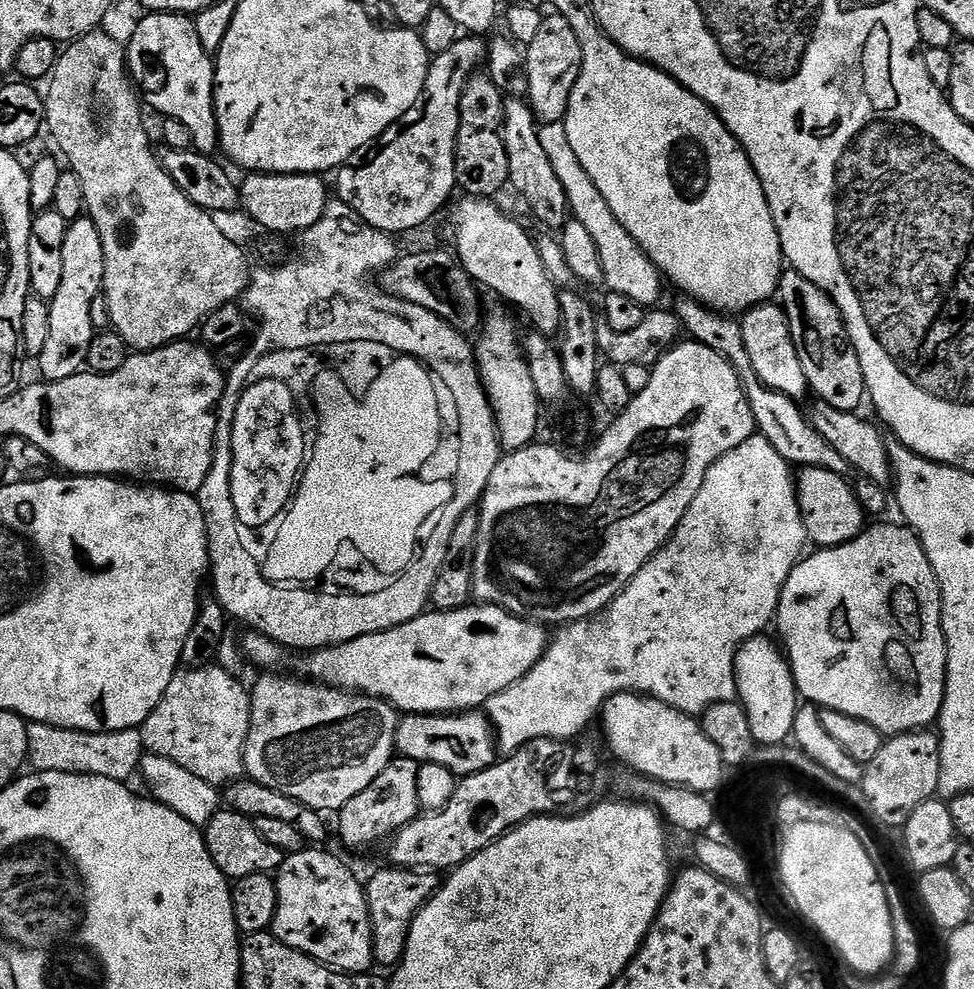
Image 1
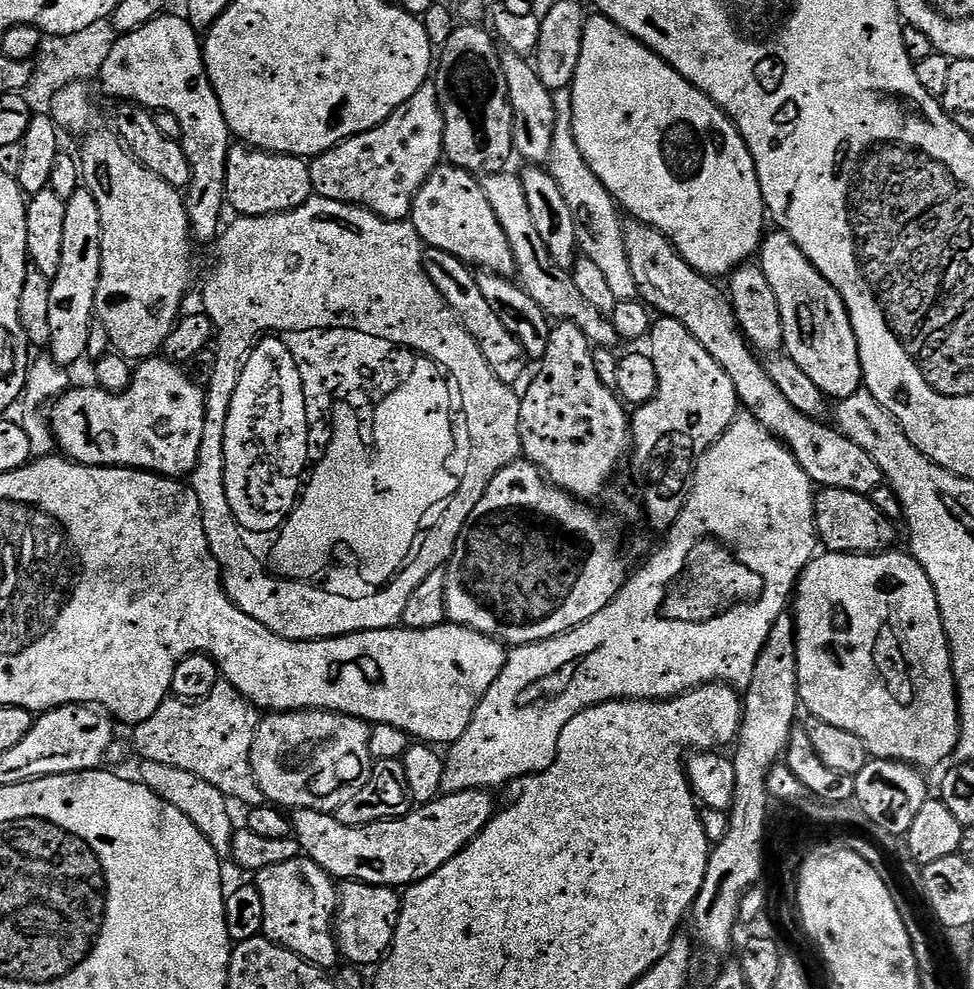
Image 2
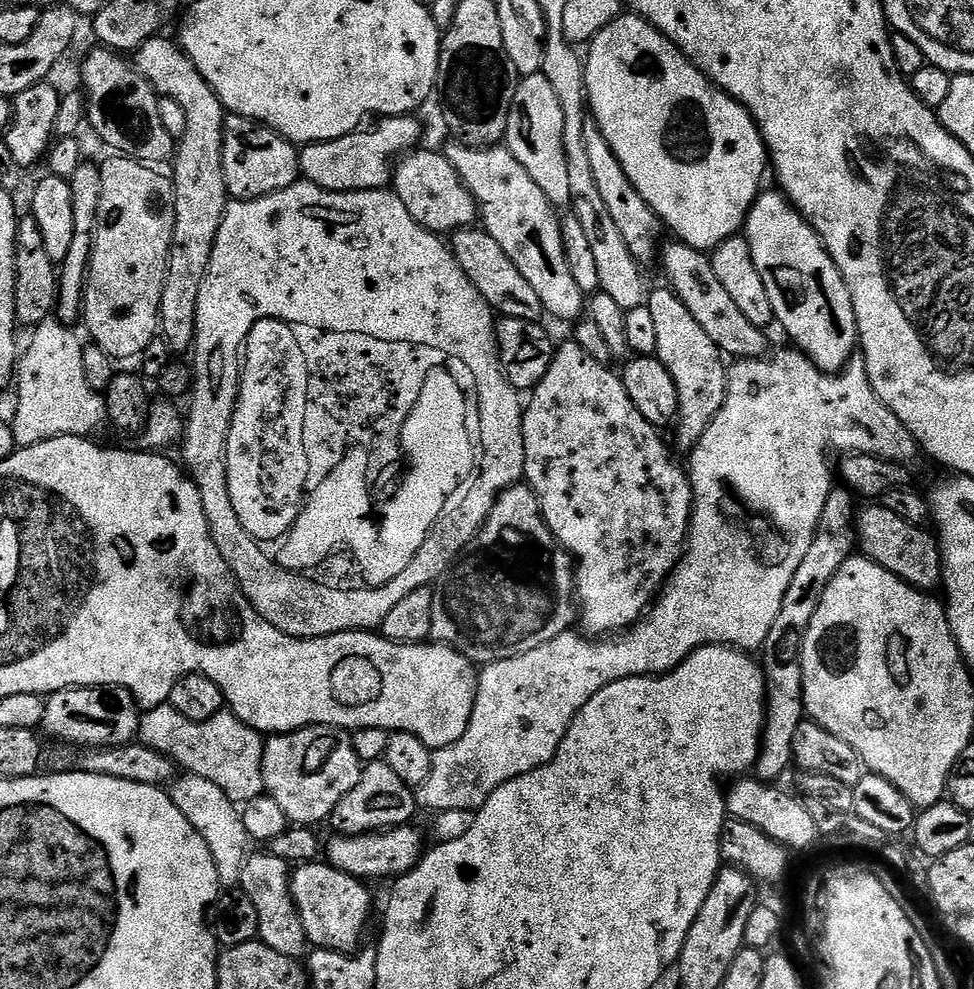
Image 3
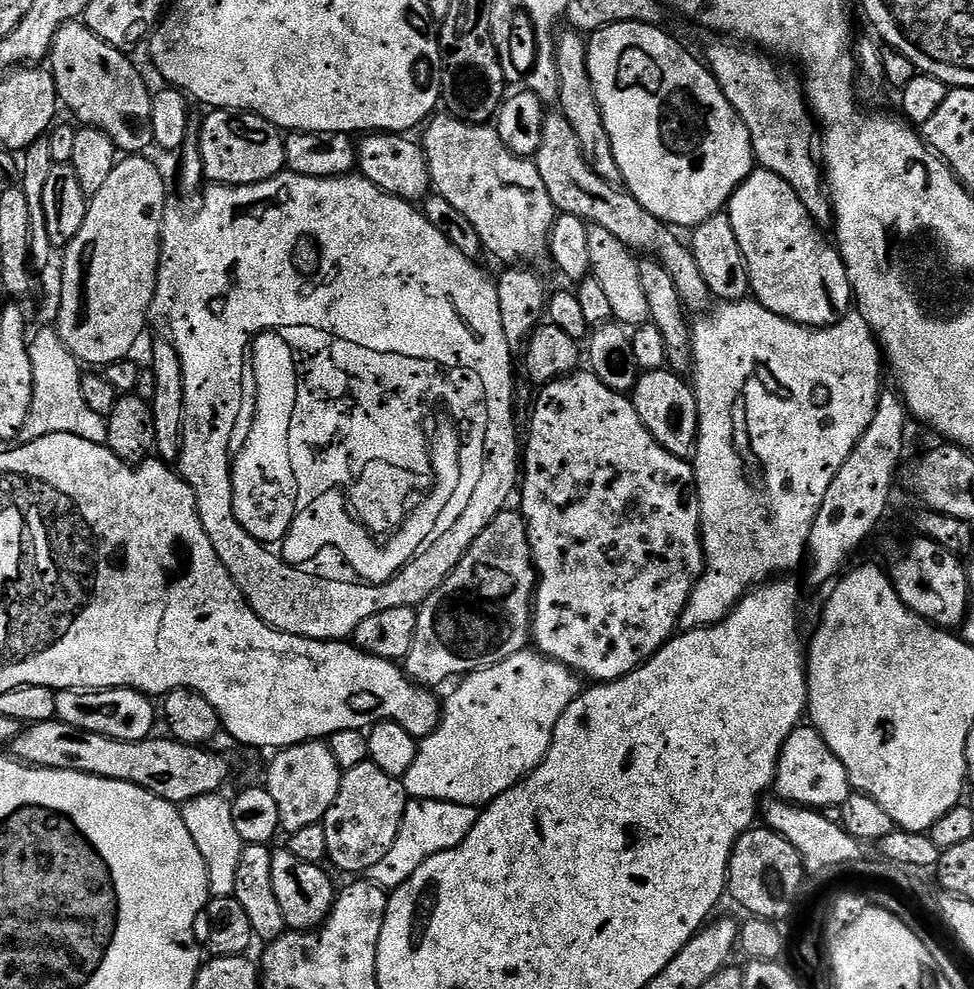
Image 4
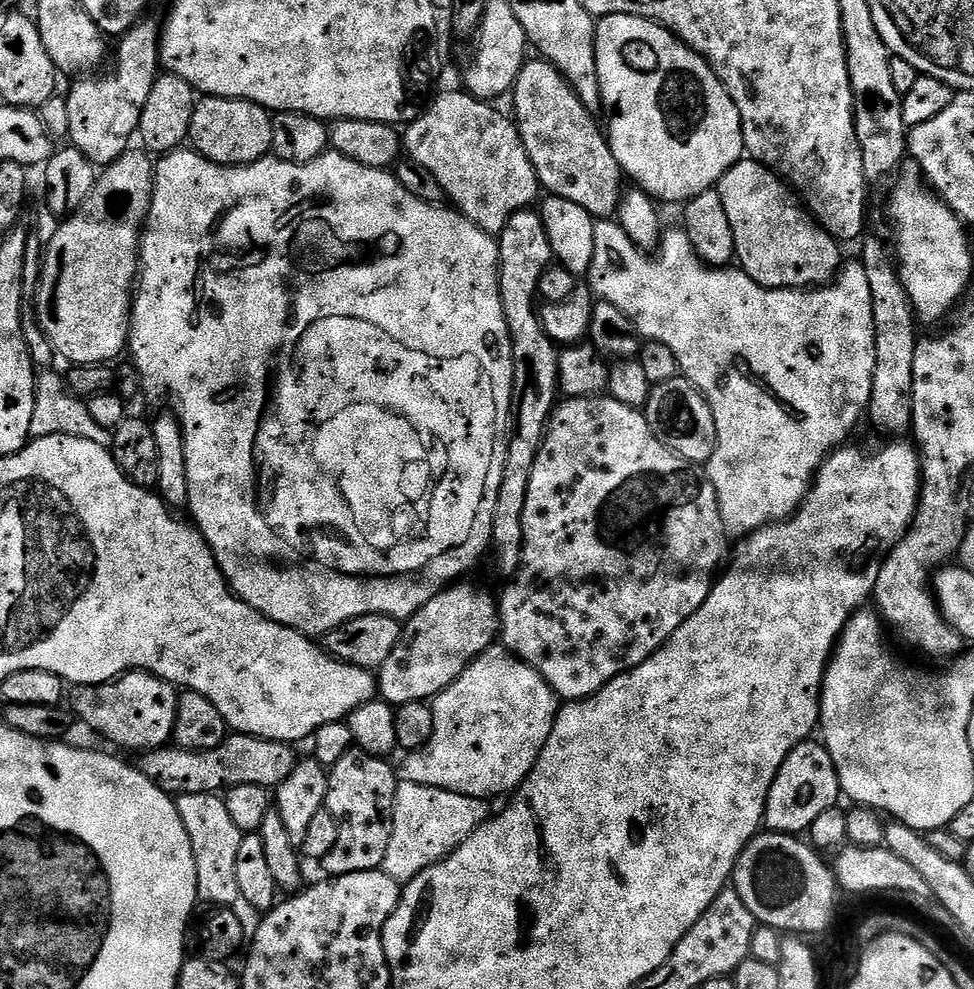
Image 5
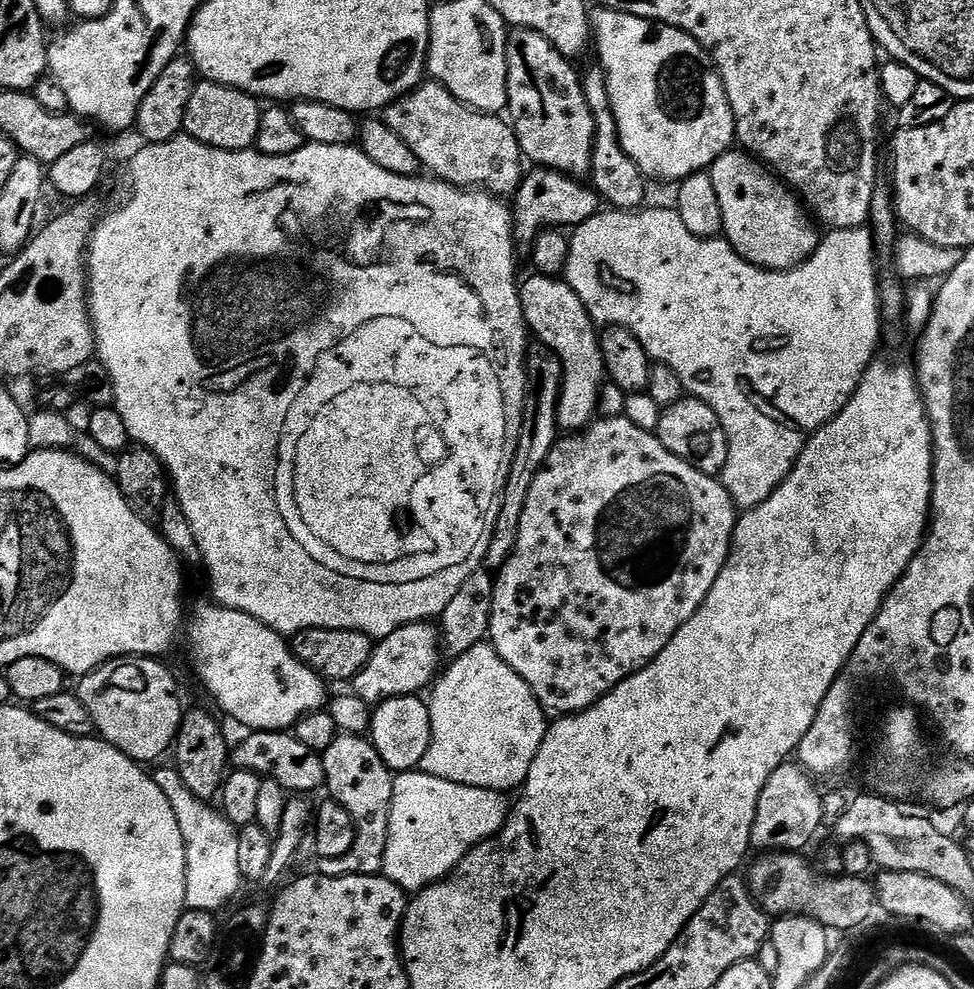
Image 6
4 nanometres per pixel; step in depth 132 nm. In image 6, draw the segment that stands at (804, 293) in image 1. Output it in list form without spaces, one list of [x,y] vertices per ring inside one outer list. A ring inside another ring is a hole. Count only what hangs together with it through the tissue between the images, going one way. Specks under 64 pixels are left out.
[[[743,150],[724,152],[712,164],[710,175],[714,182],[714,191],[718,193],[718,206],[722,206],[723,235],[742,259],[759,268],[787,272],[814,254],[822,236],[821,233],[816,233],[817,225],[807,207],[779,176],[769,171],[755,156]]]

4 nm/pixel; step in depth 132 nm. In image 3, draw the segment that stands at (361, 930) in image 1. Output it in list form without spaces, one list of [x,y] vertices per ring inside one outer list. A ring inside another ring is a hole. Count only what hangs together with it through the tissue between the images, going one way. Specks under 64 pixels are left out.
[[[267,850],[253,851],[242,866],[238,888],[258,910],[259,940],[270,946],[270,950],[278,950],[278,954],[286,954],[291,960],[299,961],[309,951],[310,945],[302,930],[296,904],[292,901],[290,865],[282,858],[274,858]]]

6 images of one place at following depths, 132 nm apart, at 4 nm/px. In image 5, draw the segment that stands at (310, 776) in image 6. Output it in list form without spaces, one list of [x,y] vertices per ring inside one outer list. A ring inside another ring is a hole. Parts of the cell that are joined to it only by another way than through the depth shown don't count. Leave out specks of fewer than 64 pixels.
[[[229,734],[214,750],[191,752],[185,748],[165,746],[143,753],[138,761],[140,773],[154,786],[175,798],[182,794],[223,793],[234,786],[262,786],[275,790],[294,770],[298,755],[291,743],[282,740],[267,740],[257,736]]]

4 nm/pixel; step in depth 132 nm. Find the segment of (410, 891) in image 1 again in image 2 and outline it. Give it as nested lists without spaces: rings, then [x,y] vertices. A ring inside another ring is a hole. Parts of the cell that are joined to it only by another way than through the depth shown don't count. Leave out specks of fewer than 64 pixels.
[[[357,880],[339,885],[334,931],[336,942],[340,945],[341,957],[349,965],[376,966],[387,956],[398,926],[401,899],[401,893],[394,888],[363,884]]]

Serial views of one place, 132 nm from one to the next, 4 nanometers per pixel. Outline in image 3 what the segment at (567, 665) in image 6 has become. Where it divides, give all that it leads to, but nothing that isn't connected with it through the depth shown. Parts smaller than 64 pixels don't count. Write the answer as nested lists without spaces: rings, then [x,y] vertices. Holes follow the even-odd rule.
[[[568,342],[568,344],[562,345],[561,348],[559,345],[559,347],[553,351],[550,370],[546,370],[546,374],[542,378],[542,382],[538,382],[535,388],[531,389],[530,395],[526,400],[526,407],[523,409],[524,425],[522,426],[522,434],[524,435],[524,449],[526,450],[524,480],[528,487],[532,489],[532,493],[540,499],[540,513],[544,515],[546,526],[554,534],[557,545],[559,545],[563,551],[567,552],[574,561],[574,575],[576,577],[574,600],[578,605],[578,624],[581,624],[581,626],[585,628],[583,631],[592,638],[604,638],[609,634],[619,634],[625,631],[629,626],[635,624],[637,620],[641,619],[642,613],[649,607],[650,601],[653,597],[655,597],[657,593],[659,593],[660,589],[663,588],[665,579],[672,575],[672,570],[675,568],[677,561],[679,561],[680,557],[683,556],[686,541],[688,539],[688,523],[692,520],[692,481],[689,473],[685,471],[685,469],[683,472],[683,470],[680,469],[674,461],[672,461],[667,448],[664,446],[663,442],[660,441],[661,433],[650,422],[646,422],[646,418],[642,418],[642,414],[638,414],[638,406],[634,406],[634,402],[630,402],[630,394],[626,394],[626,386],[624,385],[623,379],[621,379],[617,373],[615,376],[610,369],[611,367],[609,367],[608,364],[600,364],[594,358],[590,358],[590,354],[586,354],[586,350],[582,350],[582,346],[578,346],[575,342]]]

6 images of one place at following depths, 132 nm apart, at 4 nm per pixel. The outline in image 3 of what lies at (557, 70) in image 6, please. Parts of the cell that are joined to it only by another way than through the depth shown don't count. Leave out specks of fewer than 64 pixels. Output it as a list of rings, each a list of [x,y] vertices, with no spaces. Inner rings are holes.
[[[683,242],[671,243],[665,243],[662,248],[664,276],[669,280],[665,281],[670,285],[672,291],[676,293],[676,297],[680,299],[682,306],[686,306],[686,310],[690,310],[694,322],[698,322],[698,326],[702,326],[702,330],[706,330],[706,338],[710,338],[710,342],[714,342],[714,346],[720,349],[725,357],[732,356],[731,358],[736,360],[761,359],[769,351],[768,340],[764,337],[766,335],[765,329],[754,327],[742,315],[742,310],[738,310],[738,306],[734,306],[734,298],[730,298],[730,294],[726,294],[726,290],[722,287],[722,282],[718,282],[718,274],[714,274],[709,253],[698,248],[691,248],[689,244]]]

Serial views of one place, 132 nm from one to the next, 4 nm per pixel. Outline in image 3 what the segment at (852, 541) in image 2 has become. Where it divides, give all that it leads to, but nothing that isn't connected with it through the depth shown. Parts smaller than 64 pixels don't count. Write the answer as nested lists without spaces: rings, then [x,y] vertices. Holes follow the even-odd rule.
[[[878,502],[869,504],[872,505],[869,508],[861,507],[854,517],[854,531],[859,551],[878,566],[890,570],[890,574],[902,578],[915,588],[939,589],[942,584],[942,569],[937,537],[931,531],[924,532],[925,529],[921,526],[910,526],[910,522],[898,518],[898,514],[886,510]]]

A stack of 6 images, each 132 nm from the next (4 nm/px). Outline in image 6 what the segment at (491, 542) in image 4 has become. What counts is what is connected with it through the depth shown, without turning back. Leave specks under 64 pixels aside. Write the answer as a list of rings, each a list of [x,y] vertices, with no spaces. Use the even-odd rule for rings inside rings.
[[[431,623],[407,624],[394,630],[394,634],[383,637],[373,647],[366,666],[362,666],[362,670],[350,681],[351,691],[370,706],[395,696],[423,693],[423,688],[427,689],[438,676],[436,648],[438,652],[438,632]]]

